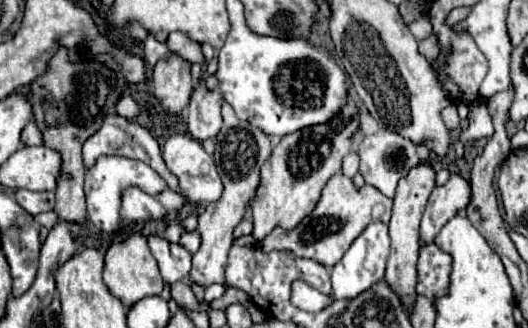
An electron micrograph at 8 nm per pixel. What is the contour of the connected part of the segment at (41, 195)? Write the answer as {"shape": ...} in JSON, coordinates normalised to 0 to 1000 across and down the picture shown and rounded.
{"shape":[[[30,579],[30,616],[57,646],[61,659],[91,646],[102,634],[102,585],[61,585],[61,579]]]}

